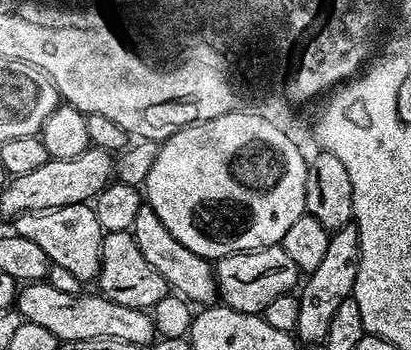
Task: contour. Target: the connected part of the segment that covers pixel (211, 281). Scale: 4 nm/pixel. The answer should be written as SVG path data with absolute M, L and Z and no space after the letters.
M147 203L142 204L139 215L135 215L135 223L131 230L139 251L143 251L143 259L163 275L166 286L176 296L185 298L186 301L197 307L209 307L218 300L217 279L215 269L205 258L187 251L174 236L171 235L161 220L155 215L153 208Z

